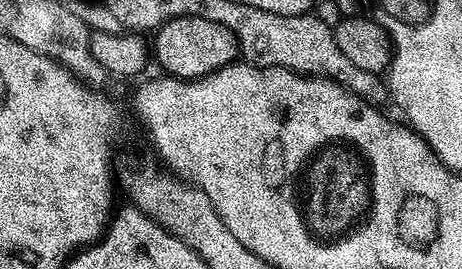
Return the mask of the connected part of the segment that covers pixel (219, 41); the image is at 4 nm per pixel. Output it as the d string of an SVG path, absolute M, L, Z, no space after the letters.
M180 17L163 23L156 30L154 41L151 41L151 53L162 65L164 72L171 77L206 77L216 69L232 65L238 60L239 46L235 35L227 27L219 23L211 23L211 19L198 17Z

